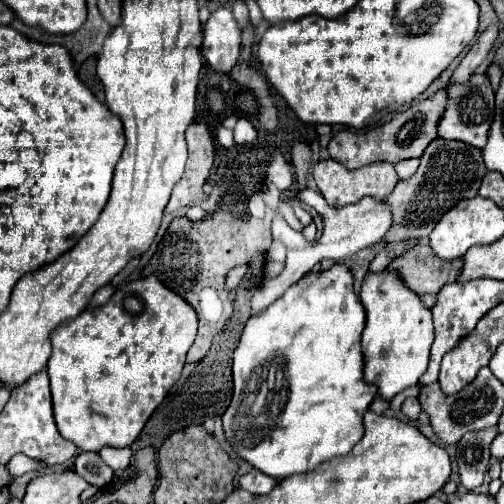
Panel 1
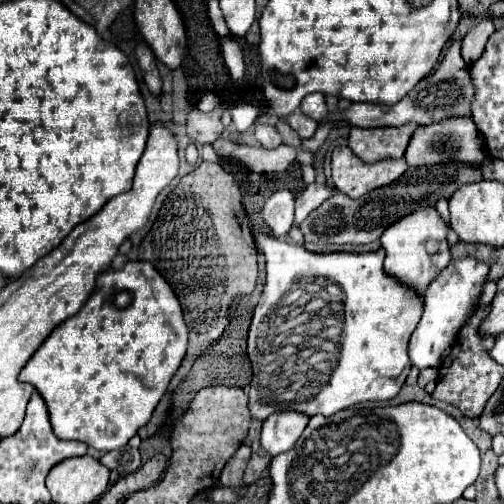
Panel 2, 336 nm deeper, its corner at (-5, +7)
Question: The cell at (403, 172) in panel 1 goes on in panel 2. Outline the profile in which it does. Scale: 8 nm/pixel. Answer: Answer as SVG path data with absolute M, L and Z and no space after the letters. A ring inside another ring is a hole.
M449 119L427 127L419 127L405 151L405 161L409 167L423 167L423 165L435 165L435 163L447 163L447 161L465 161L465 163L477 165L485 157L487 155L483 149L483 139L479 137L477 127L471 119Z

